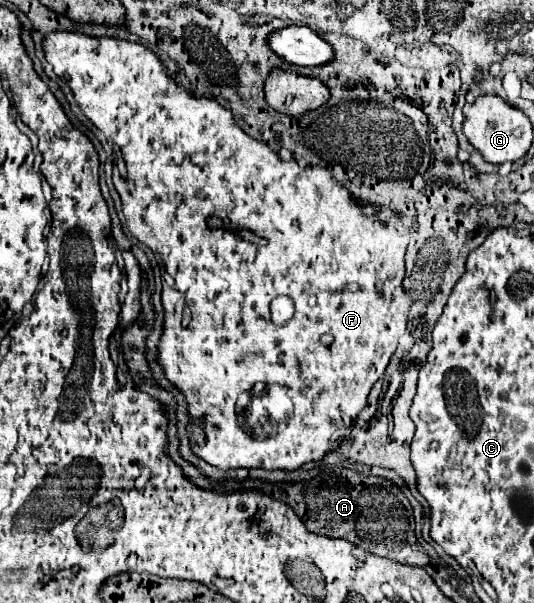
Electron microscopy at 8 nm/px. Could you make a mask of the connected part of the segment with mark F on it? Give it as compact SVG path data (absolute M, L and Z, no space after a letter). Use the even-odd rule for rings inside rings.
M52 32L44 40L44 52L46 52L46 60L54 66L54 72L58 76L62 76L66 80L66 84L72 88L74 98L76 98L78 106L82 108L82 112L86 114L86 118L98 130L102 130L106 134L106 140L118 150L118 158L124 160L124 164L126 164L126 178L122 180L122 174L120 174L118 164L116 164L116 168L114 168L114 186L116 186L116 190L118 190L118 194L122 198L122 204L124 204L122 212L124 212L124 218L126 218L126 226L164 264L164 272L166 272L164 288L162 288L164 336L162 336L162 342L158 344L158 362L162 364L166 378L172 384L176 384L184 392L184 396L188 400L190 418L192 418L192 424L190 424L192 442L194 442L194 432L198 432L198 434L202 434L206 438L204 444L194 444L192 446L194 454L204 458L208 464L220 466L220 468L268 468L268 470L284 468L284 470L296 470L304 462L320 460L328 450L337 449L340 440L332 443L332 434L338 428L350 428L354 424L356 416L366 406L366 398L368 398L370 388L384 374L384 370L388 366L388 360L390 360L390 356L394 354L394 350L398 346L398 338L406 332L406 316L408 316L408 308L410 308L410 298L402 290L402 282L405 277L404 257L406 246L408 246L408 228L402 224L400 216L390 212L390 210L380 210L376 222L370 222L362 214L360 204L354 198L350 198L350 194L340 184L336 184L336 180L330 176L330 172L326 168L320 168L320 166L300 168L298 162L294 162L294 160L288 160L288 162L280 160L278 154L272 152L264 142L254 140L248 134L244 134L234 124L230 110L220 106L216 100L196 98L190 92L186 92L182 86L178 86L166 74L166 68L158 60L158 56L152 54L142 44L134 44L134 42L126 42L126 40L114 40L114 38L90 38L90 36L76 34L76 32ZM210 218L226 220L234 230L228 230L226 224L216 226L216 222L212 226L212 224L208 224ZM240 230L248 230L248 232L252 232L256 236L262 236L262 238L244 236ZM214 234L216 236L224 234L224 238L234 240L234 242L228 242L228 246L230 246L228 258L234 260L234 264L228 264L228 278L210 276L210 238L214 238ZM278 294L288 294L296 302L294 318L284 328L276 328L274 324L270 324L270 310L268 310L268 306L270 306L270 300L276 298ZM258 380L272 380L272 382L278 382L280 386L288 388L288 396L294 402L294 418L286 424L286 432L284 434L280 432L276 436L268 436L264 440L248 436L240 428L240 424L236 422L236 412L234 412L234 404L236 404L238 396L242 392L250 390L252 384L256 384Z

